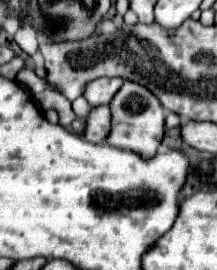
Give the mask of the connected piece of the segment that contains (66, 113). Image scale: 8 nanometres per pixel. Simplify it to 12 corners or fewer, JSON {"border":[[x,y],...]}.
{"border":[[58,92],[34,96],[42,110],[56,110],[62,126],[76,120],[70,102]]}

